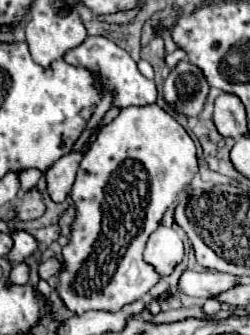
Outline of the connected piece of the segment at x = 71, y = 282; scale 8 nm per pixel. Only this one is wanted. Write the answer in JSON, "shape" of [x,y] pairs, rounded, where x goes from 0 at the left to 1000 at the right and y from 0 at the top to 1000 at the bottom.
{"shape":[[[624,307],[480,325],[472,349],[440,373],[408,379],[392,415],[320,481],[304,546],[280,570],[304,648],[280,678],[272,731],[248,737],[248,803],[232,815],[224,869],[288,934],[328,940],[352,922],[472,928],[480,916],[576,887],[640,839],[632,809],[576,779],[568,755],[600,696],[640,678],[656,636],[712,600],[712,582],[760,558],[784,516],[792,469],[776,421],[744,385]]]}

